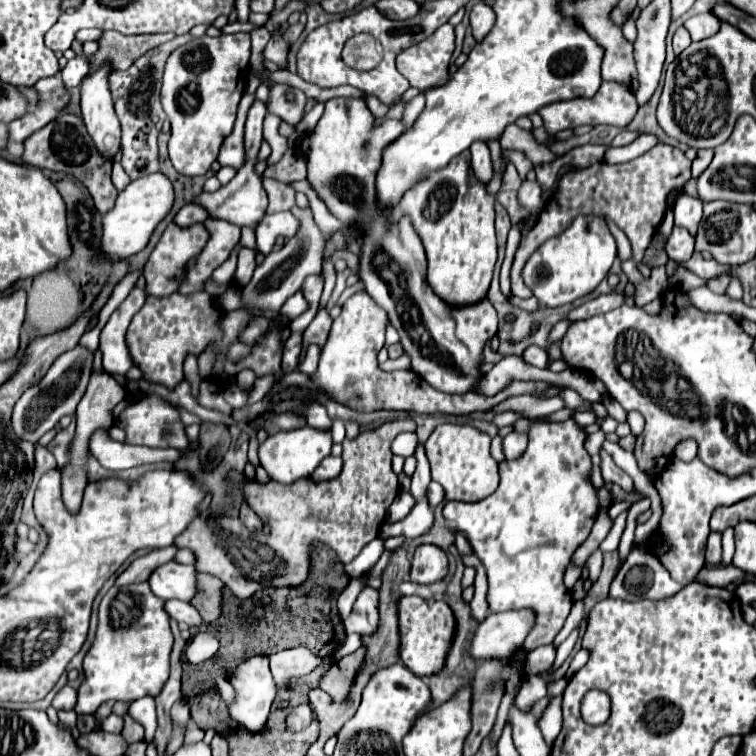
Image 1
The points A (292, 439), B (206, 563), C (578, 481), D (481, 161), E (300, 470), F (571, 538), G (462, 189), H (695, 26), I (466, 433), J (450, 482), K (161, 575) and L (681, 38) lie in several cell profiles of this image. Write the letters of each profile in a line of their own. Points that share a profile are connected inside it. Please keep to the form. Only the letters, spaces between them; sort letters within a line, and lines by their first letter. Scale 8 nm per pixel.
A E
B
C F
D
G
H
I J
K
L

